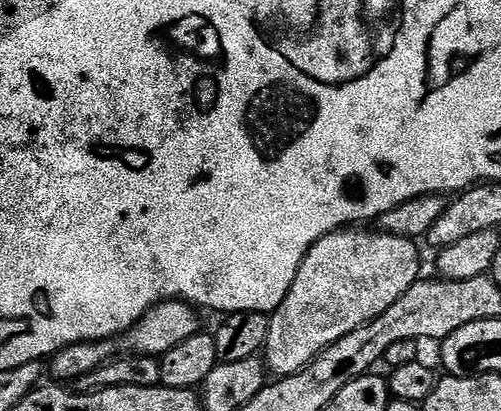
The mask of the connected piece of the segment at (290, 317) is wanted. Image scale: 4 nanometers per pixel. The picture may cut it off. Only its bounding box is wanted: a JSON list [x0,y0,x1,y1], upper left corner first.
[264,227,422,378]

